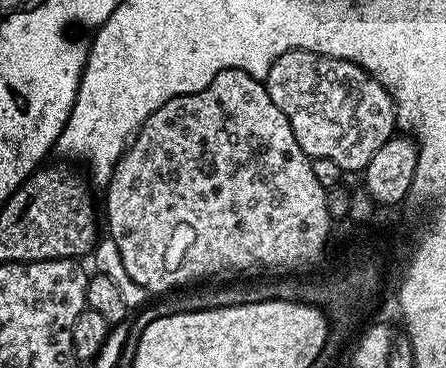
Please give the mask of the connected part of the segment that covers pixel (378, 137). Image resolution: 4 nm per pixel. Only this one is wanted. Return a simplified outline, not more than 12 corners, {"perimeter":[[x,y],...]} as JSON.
{"perimeter":[[296,48],[263,83],[313,160],[360,173],[393,97],[355,62]]}

